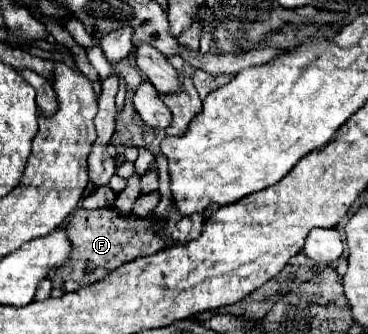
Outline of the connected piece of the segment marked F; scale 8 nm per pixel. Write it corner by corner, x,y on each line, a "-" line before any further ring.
99,208
99,210
75,210
67,222
65,232
71,242
71,254
57,270
49,274
49,280
55,288
63,292
75,292
83,286
91,286
93,282
101,280
103,276
111,274
125,262
131,262
139,256
151,256
165,248
165,240
157,240
153,236
153,220
151,218
137,218
117,216
113,208

